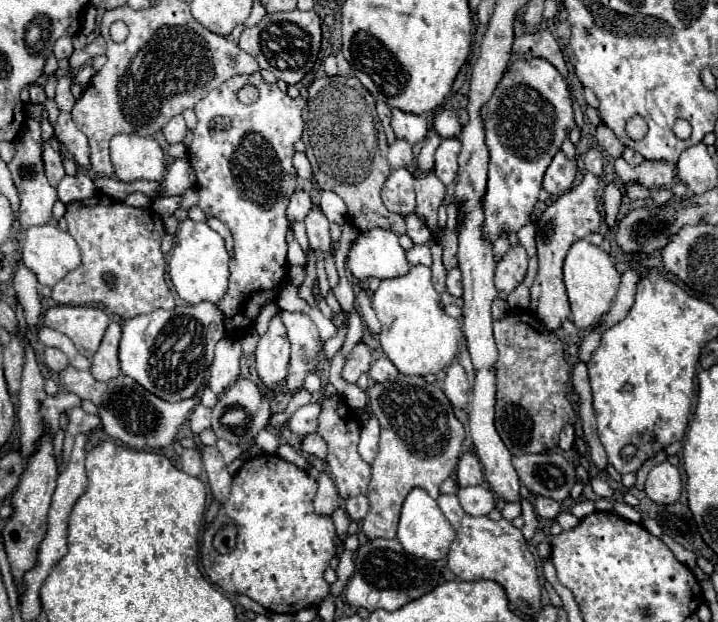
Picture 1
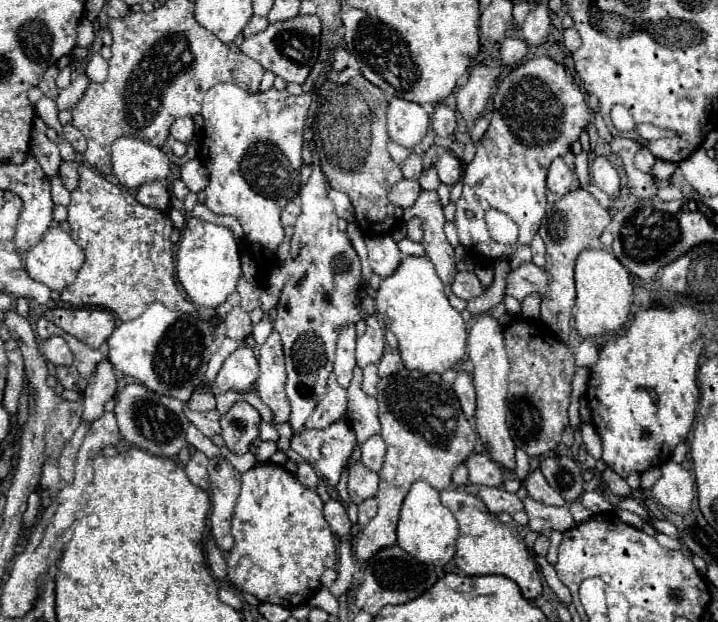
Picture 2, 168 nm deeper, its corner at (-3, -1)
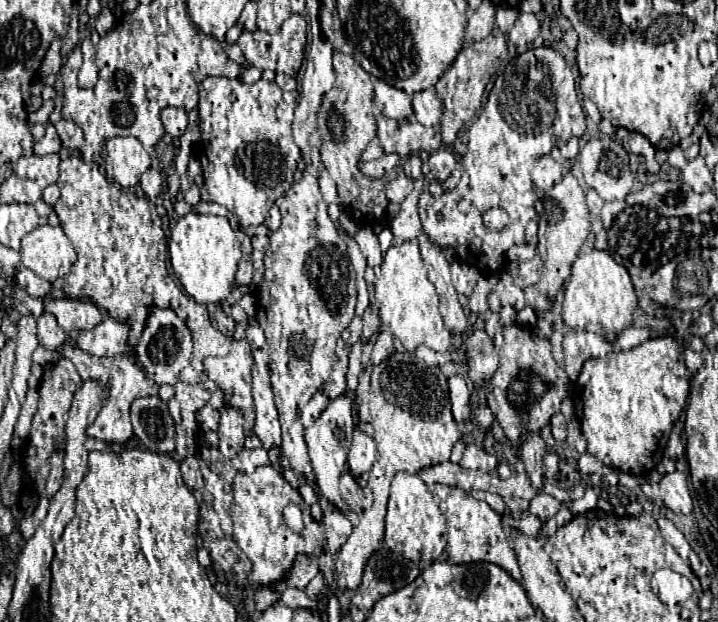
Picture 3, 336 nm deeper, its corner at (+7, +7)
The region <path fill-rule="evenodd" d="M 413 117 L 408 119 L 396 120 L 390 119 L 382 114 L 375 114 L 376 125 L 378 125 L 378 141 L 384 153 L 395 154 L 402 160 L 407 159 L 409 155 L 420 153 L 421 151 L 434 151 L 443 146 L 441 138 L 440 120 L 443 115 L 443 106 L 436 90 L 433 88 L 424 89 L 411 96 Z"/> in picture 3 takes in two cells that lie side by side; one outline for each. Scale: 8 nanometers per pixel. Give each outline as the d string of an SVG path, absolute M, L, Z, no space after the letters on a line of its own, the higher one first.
M433 88L424 89L411 96L413 117L424 127L439 125L443 115L443 106L436 90Z
M375 114L378 141L384 153L395 154L402 160L421 151L434 151L443 146L441 126L424 127L415 117L396 120Z

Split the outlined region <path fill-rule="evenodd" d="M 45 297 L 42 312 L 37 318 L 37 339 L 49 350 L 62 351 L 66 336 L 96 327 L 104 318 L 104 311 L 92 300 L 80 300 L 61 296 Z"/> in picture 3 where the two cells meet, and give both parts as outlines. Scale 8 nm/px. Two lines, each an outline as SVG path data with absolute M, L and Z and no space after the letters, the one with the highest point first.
M61 296L45 297L42 300L42 311L52 313L59 327L67 335L77 336L77 332L96 327L104 318L104 311L92 300L80 300Z
M42 311L37 318L37 339L40 345L49 350L62 351L63 343L67 341L66 332L59 327L52 313Z

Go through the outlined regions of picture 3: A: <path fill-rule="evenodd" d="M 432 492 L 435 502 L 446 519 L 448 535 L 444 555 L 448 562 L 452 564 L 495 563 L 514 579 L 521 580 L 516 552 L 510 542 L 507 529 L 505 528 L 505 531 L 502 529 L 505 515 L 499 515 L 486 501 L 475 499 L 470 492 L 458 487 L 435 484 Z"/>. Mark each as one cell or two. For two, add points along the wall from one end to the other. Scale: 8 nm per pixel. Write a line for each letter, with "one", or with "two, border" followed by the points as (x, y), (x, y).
A: one

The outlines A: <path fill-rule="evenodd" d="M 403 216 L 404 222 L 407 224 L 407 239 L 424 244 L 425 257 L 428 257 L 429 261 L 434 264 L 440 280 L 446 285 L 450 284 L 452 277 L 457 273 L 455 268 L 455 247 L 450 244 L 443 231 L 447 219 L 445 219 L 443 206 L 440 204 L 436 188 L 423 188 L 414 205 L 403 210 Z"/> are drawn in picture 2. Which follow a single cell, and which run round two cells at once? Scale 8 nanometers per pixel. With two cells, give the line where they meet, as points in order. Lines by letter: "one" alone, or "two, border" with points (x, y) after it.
A: two, border (406, 223), (412, 217), (415, 217), (420, 222), (422, 227), (421, 242)

